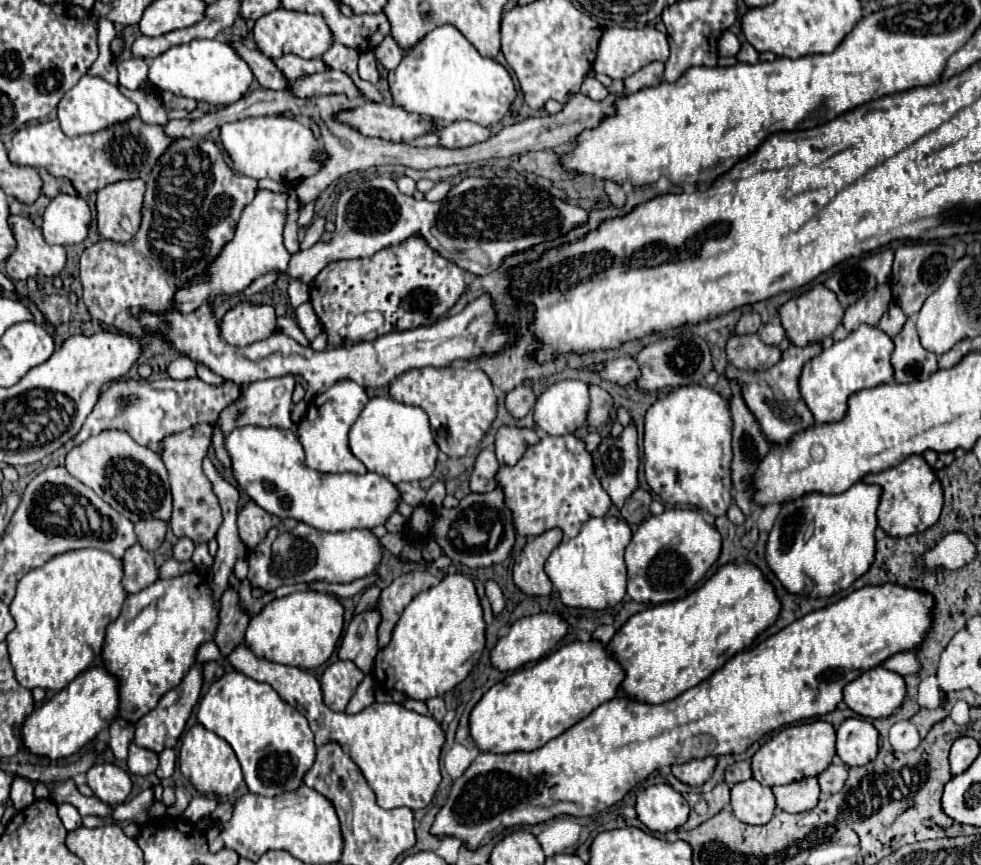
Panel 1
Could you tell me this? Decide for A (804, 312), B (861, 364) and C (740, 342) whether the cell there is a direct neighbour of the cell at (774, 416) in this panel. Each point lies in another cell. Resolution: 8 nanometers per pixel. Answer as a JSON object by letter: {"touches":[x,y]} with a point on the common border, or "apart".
{"A":{"touches":[805,344]},"B":{"touches":[799,390]},"C":{"touches":[755,370]}}

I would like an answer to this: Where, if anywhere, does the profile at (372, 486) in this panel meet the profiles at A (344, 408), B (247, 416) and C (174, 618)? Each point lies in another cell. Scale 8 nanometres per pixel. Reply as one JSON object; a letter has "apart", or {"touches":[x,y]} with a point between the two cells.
{"A":{"touches":[319,470]},"B":{"touches":[256,425]},"C":"apart"}

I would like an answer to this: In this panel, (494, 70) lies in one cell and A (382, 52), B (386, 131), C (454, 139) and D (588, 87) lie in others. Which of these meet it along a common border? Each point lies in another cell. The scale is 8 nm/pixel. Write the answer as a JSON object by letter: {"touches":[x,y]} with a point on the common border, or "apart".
{"A":{"touches":[398,63]},"B":{"touches":[413,112]},"C":{"touches":[467,120]},"D":"apart"}

